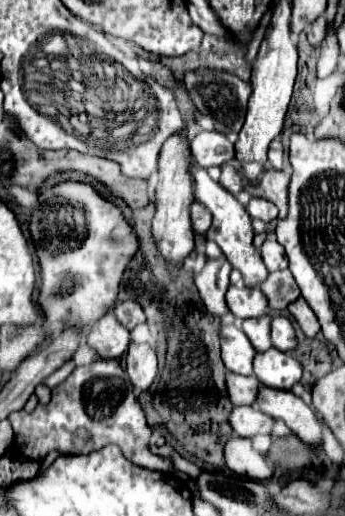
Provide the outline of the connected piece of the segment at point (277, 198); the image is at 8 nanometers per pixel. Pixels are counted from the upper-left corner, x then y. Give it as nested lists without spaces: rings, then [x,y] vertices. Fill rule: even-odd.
[[[264,171],[264,175],[260,177],[260,183],[256,187],[244,187],[250,195],[254,197],[264,197],[268,201],[272,201],[280,215],[278,219],[284,219],[284,215],[288,215],[288,183],[290,177],[282,171]]]

